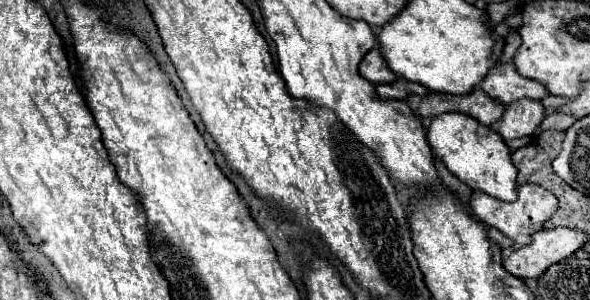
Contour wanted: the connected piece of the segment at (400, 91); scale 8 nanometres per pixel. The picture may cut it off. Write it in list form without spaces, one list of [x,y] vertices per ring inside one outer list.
[[[396,79],[394,83],[388,83],[388,85],[378,85],[376,87],[378,95],[382,99],[406,99],[408,95],[412,93],[418,93],[418,95],[426,95],[428,89],[418,85],[418,83],[412,83],[412,81],[406,81],[406,79]]]

